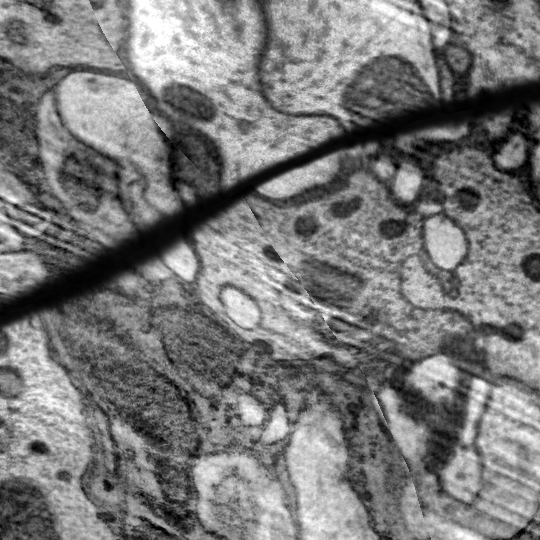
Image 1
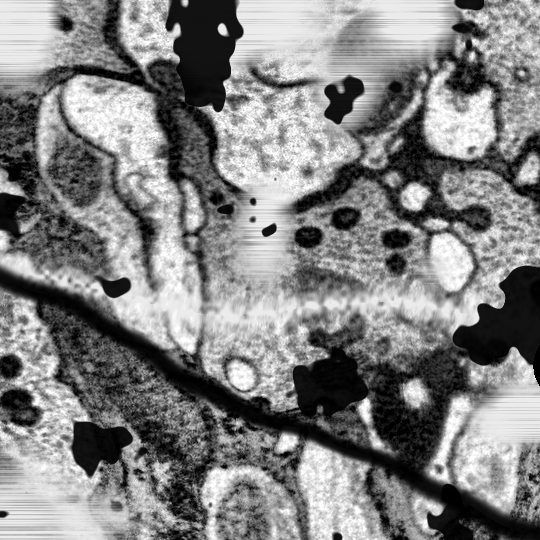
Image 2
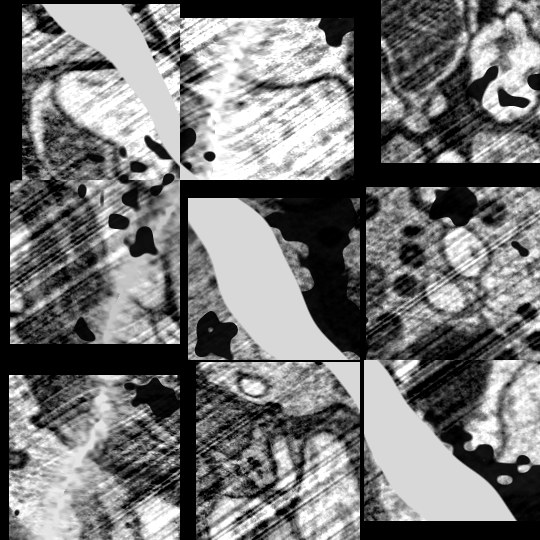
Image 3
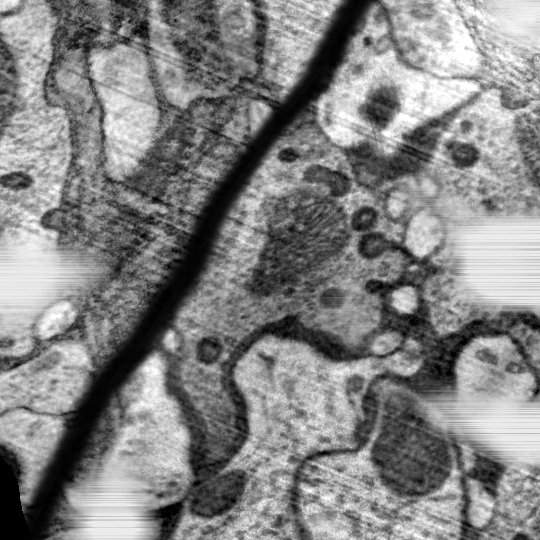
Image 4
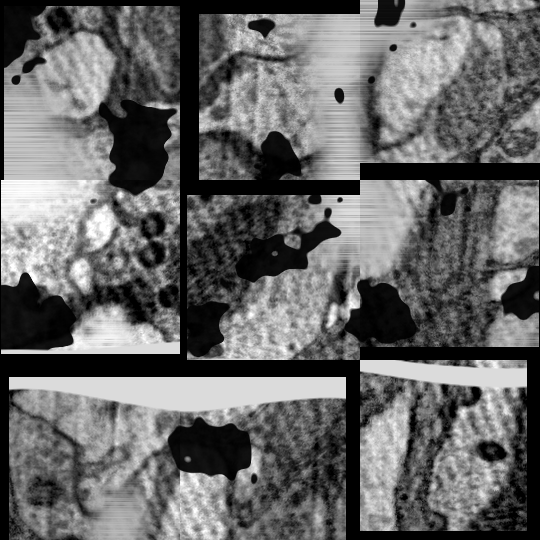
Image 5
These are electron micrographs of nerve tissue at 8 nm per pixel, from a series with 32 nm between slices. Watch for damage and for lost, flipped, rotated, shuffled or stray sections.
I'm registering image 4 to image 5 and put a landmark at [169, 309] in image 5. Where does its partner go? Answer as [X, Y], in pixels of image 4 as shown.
[333, 171]

